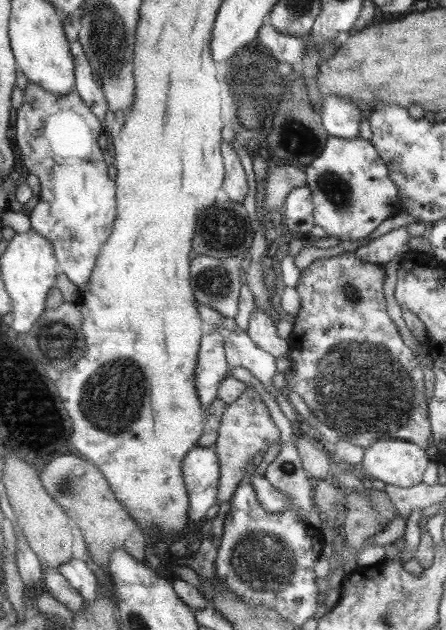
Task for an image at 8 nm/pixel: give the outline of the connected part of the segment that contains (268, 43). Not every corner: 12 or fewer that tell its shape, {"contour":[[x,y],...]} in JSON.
{"contour":[[268,20],[257,45],[276,62],[300,69],[308,43],[277,32]]}

